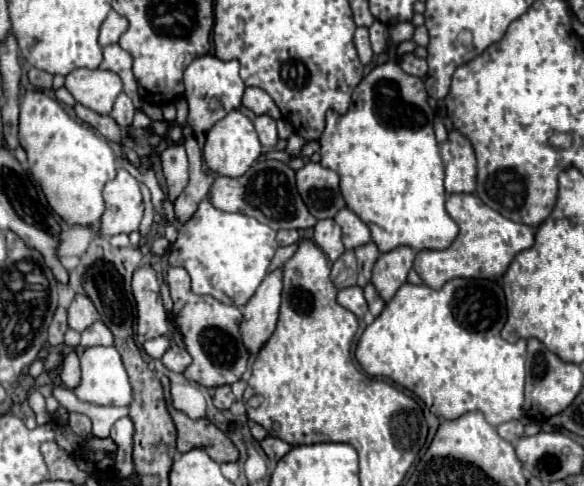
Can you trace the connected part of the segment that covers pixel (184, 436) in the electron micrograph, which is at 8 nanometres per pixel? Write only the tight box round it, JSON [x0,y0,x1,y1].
[170,409,240,463]

